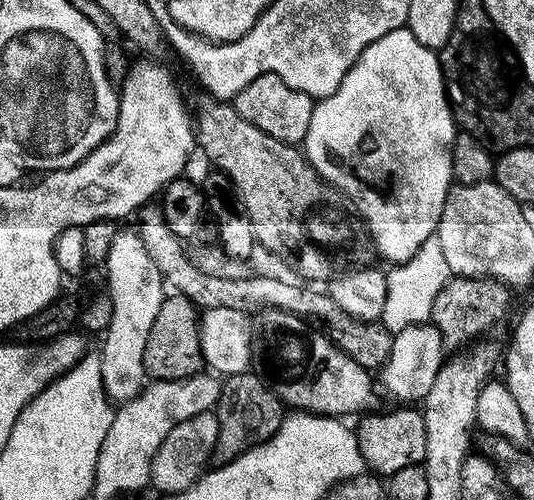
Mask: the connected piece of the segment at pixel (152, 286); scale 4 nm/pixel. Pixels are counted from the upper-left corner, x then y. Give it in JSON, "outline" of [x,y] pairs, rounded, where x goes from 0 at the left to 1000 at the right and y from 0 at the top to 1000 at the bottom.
{"outline":[[[225,456],[206,488],[202,516],[191,526],[202,538],[202,574],[199,586],[210,598],[210,638],[193,670],[195,700],[185,702],[191,728],[195,782],[212,806],[230,808],[257,796],[273,770],[270,746],[270,706],[273,672],[288,656],[288,632],[303,616],[311,592],[311,566],[281,516],[257,462]]]}

